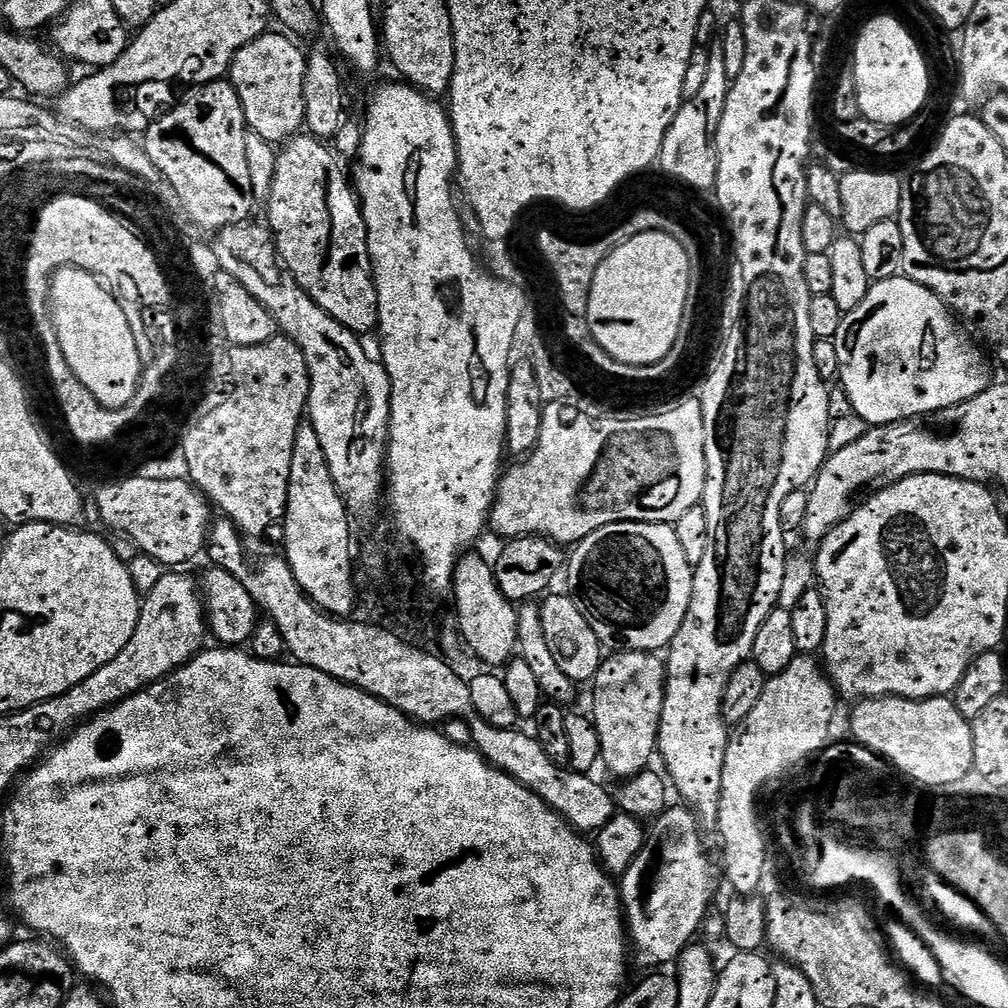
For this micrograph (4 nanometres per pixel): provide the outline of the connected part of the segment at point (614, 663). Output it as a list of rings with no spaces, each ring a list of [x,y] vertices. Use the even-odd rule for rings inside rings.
[[[618,652],[596,671],[590,719],[600,735],[600,759],[616,778],[637,776],[658,752],[656,736],[664,705],[666,664],[654,652]]]

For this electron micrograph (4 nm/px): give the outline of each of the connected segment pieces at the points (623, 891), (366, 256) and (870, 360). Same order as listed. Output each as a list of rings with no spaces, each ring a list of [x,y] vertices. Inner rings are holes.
[[[668,806],[664,809],[659,816],[654,820],[651,825],[650,831],[647,833],[644,845],[639,854],[633,858],[630,862],[630,870],[626,870],[624,875],[619,877],[618,887],[620,890],[620,902],[622,905],[622,911],[626,921],[626,932],[630,937],[631,947],[634,949],[634,960],[640,964],[670,964],[675,965],[680,959],[681,954],[684,952],[688,945],[691,945],[697,938],[698,933],[701,931],[704,921],[710,914],[708,907],[712,904],[712,899],[716,896],[716,876],[718,880],[718,868],[712,865],[712,860],[708,857],[708,852],[704,849],[704,840],[700,837],[700,828],[702,829],[701,821],[698,819],[695,812],[687,806],[679,806],[680,808],[674,808],[674,806]]]
[[[297,134],[293,136],[291,140],[287,141],[287,143],[279,149],[276,158],[276,170],[274,172],[272,190],[266,197],[266,204],[268,204],[268,220],[266,220],[266,224],[267,227],[271,229],[272,238],[275,240],[276,250],[284,268],[292,273],[292,276],[297,280],[299,286],[304,291],[308,292],[310,298],[312,298],[326,314],[330,314],[331,318],[336,319],[342,326],[350,329],[352,332],[357,334],[364,334],[364,332],[375,333],[380,323],[380,315],[378,314],[376,279],[372,273],[372,251],[368,245],[368,231],[366,230],[366,222],[364,221],[364,211],[360,209],[360,201],[357,193],[354,191],[353,181],[351,179],[348,181],[348,176],[344,173],[344,168],[339,162],[341,163],[337,153],[333,151],[325,141],[318,140],[311,134]]]
[[[903,274],[875,281],[863,302],[843,313],[835,337],[840,367],[838,380],[844,383],[844,392],[852,403],[851,411],[862,417],[865,425],[887,426],[927,417],[929,412],[961,404],[992,387],[994,377],[988,365],[989,357],[980,353],[981,345],[976,345],[963,330],[957,317],[926,286]]]

